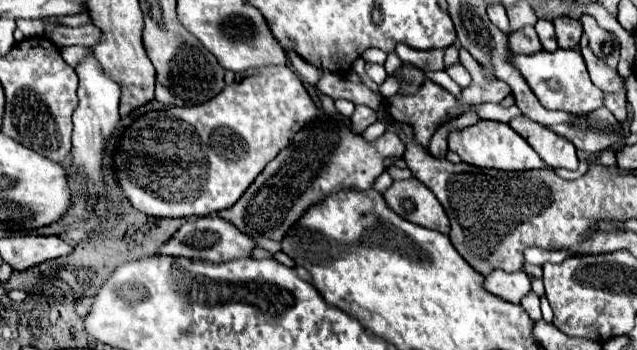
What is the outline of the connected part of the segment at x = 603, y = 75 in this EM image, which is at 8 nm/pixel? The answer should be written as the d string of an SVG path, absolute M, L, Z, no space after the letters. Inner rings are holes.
M581 47L581 55L583 55L585 63L587 63L591 81L593 81L601 91L619 91L619 89L621 89L619 73L607 69L607 65L603 65L603 61L599 61L589 47Z

